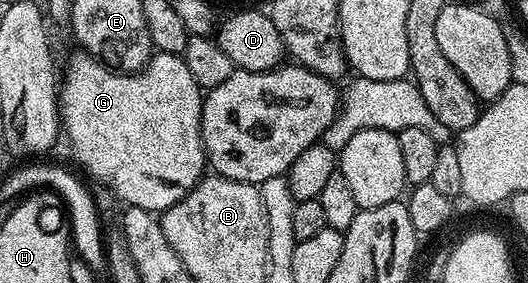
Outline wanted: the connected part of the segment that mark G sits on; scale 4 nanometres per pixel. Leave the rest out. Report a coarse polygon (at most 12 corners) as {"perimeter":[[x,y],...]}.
{"perimeter":[[179,55],[70,58],[75,160],[151,212],[202,181],[204,91]]}

